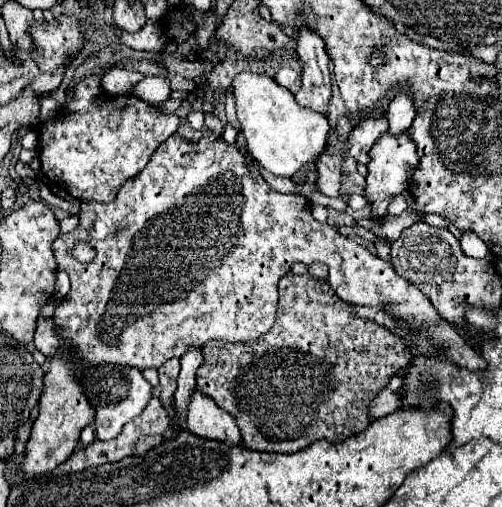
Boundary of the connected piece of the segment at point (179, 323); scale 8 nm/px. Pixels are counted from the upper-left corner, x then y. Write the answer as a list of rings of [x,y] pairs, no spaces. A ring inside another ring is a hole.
[[[178,134],[170,136],[156,148],[146,168],[120,188],[114,202],[82,202],[78,218],[80,224],[72,232],[60,234],[52,244],[58,270],[64,270],[72,284],[68,296],[56,306],[52,316],[60,338],[66,340],[68,346],[58,350],[50,360],[50,370],[44,378],[44,392],[38,402],[40,414],[32,426],[32,436],[22,462],[24,478],[54,470],[74,452],[80,430],[94,422],[94,408],[90,408],[90,402],[82,392],[82,374],[86,368],[104,364],[130,366],[138,370],[160,368],[166,360],[180,358],[190,348],[198,348],[210,340],[250,342],[262,338],[274,326],[278,280],[288,274],[296,262],[326,264],[330,268],[328,284],[344,302],[372,308],[392,302],[394,306],[390,310],[412,322],[414,328],[426,332],[434,346],[446,344],[442,350],[456,364],[470,370],[486,368],[486,362],[464,342],[456,328],[434,310],[430,300],[426,300],[418,288],[406,284],[388,262],[358,242],[344,238],[328,224],[316,222],[310,214],[310,202],[304,196],[272,190],[260,176],[260,168],[246,162],[238,146],[228,146],[222,138],[200,138],[198,142],[188,142]],[[78,242],[86,242],[96,250],[92,262],[78,262],[70,254]]]

